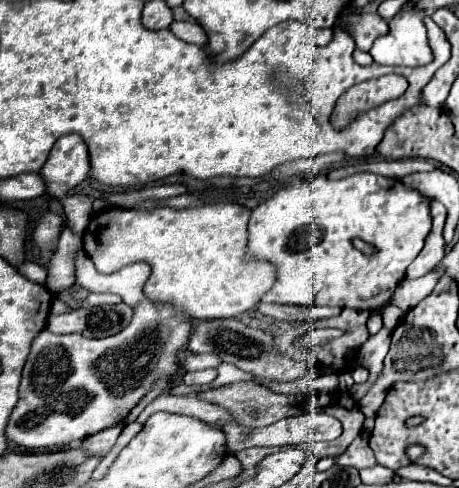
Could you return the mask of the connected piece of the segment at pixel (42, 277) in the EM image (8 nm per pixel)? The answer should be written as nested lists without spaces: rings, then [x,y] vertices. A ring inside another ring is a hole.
[[[32,261],[25,262],[17,270],[23,276],[36,283],[44,284],[47,278],[47,270]]]

